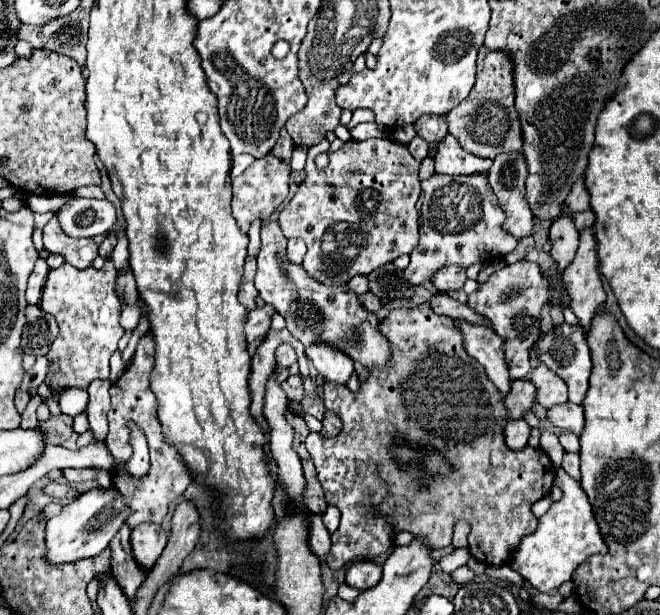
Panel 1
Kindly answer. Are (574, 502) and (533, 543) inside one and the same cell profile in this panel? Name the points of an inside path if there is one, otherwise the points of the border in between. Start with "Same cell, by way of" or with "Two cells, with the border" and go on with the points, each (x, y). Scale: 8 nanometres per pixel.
Same cell, by way of (548, 518)

